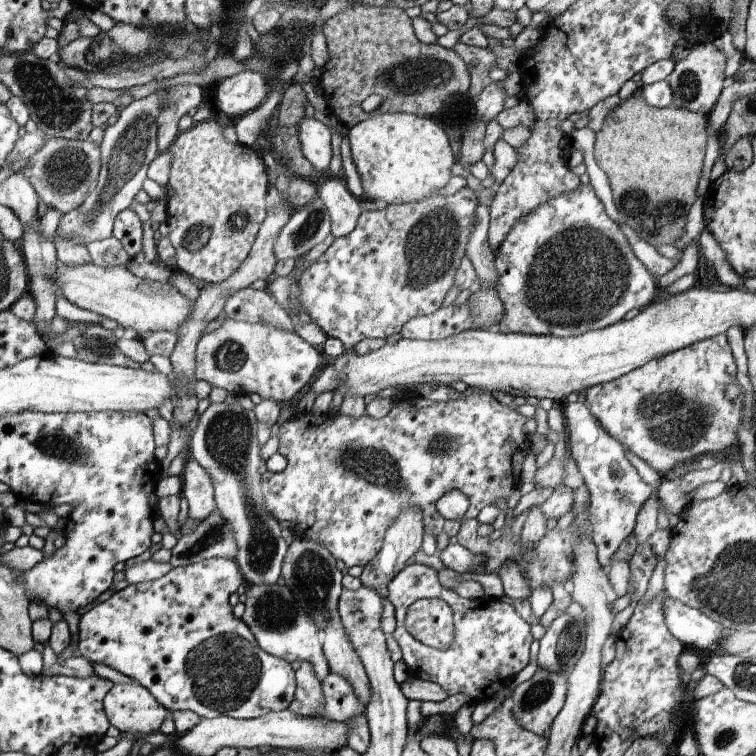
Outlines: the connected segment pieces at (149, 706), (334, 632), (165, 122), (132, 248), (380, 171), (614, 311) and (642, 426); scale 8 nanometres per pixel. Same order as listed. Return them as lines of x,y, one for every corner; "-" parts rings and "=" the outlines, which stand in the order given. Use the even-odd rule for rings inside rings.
134,681
112,686
104,698
103,710
109,724
116,727
121,734
139,734
140,737
157,732
168,714
167,708
160,704
146,687
=
332,620
322,630
323,654
330,673
342,676
366,706
371,698
371,687
364,666
354,651
340,620
=
178,85
168,89
168,98
163,102
163,110
157,117
157,155
168,153
180,132
177,128
180,119
203,105
206,91
199,85
=
132,206
122,210
116,216
113,225
113,237
121,244
130,258
142,250
142,222
136,216
=
376,111
359,125
344,132
350,138
365,199
380,201
385,205
422,201
434,196
450,180
454,154
446,132
430,117
=
580,184
573,191
565,191
563,194
550,198
547,202
541,203
536,209
525,213
523,217
511,226
507,238
501,243
495,258
495,270
497,273
498,292
507,308
505,318
500,322
497,332
501,334
517,333
524,335
535,335
555,338
578,337
590,331
603,330
624,321
626,314
631,310
640,310
652,305
656,300
664,296
664,292
658,280
650,275
644,264
636,257
627,235
621,228
618,221
614,221
607,214
602,200
595,194
590,184
=
726,333
714,336
710,339
705,339
701,342
693,343
691,346
678,350
677,352
666,354
664,357
653,359
651,362
644,364
642,367
636,368
628,372
625,376
611,381
604,385
597,385
587,392
587,404
589,410
601,421
605,430
615,440
618,440
622,445
626,445
635,455
638,455
641,460
644,460
651,468
654,468
659,474
663,476
667,474
676,465
690,461
700,455
715,454
719,455
727,447
736,443
736,432
741,422
741,404
740,400
727,400
724,396
724,390
730,383
736,383
737,366
728,343
728,336

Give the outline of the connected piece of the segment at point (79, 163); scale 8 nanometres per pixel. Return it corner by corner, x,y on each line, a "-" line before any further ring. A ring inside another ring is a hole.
48,138
45,146
30,158
30,165
27,168
18,170
18,173
24,175
35,188
38,199
42,199
48,207
67,214
78,209
97,188
99,173
102,169
102,156
100,155
100,145
88,141
74,141
64,138

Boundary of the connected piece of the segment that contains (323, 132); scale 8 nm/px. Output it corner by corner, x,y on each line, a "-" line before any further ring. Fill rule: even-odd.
304,118
299,125
300,150
303,156
318,170
326,172
331,164
332,127
327,120

